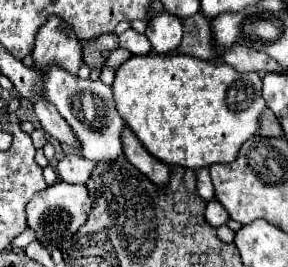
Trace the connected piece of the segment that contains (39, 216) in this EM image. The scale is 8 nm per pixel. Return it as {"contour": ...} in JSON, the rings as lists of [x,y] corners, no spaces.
{"contour":[[[56,181],[54,185],[48,185],[40,193],[36,193],[36,197],[32,197],[32,201],[28,201],[26,221],[28,221],[28,227],[36,233],[36,239],[48,251],[54,251],[64,241],[68,241],[80,229],[80,225],[84,225],[84,221],[88,219],[88,213],[90,213],[90,205],[92,205],[92,201],[88,197],[86,185],[70,185],[64,181]]]}

